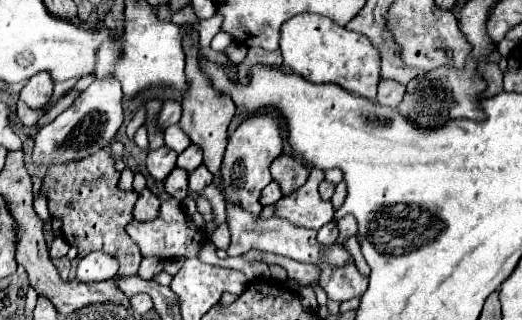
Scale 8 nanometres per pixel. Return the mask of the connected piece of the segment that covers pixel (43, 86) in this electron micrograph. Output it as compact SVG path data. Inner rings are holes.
M37 73L21 89L21 101L27 103L31 109L45 107L51 95L53 95L53 81L49 73Z

